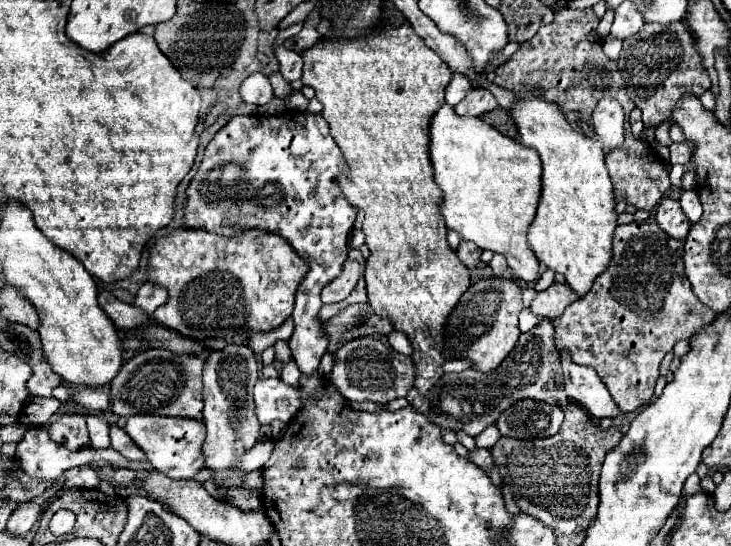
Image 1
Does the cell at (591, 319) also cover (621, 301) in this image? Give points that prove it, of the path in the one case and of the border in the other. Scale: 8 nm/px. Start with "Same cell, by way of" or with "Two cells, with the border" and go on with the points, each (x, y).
Same cell, by way of (608, 311), (621, 309)

